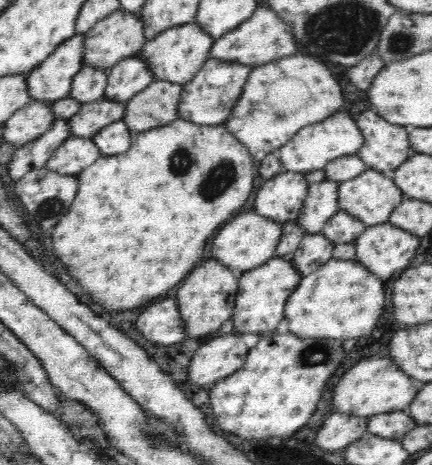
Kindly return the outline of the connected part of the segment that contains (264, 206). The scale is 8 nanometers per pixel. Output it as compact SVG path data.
M282 171L272 179L260 182L262 187L256 193L254 211L282 225L296 220L302 212L309 188L304 176L295 171Z

